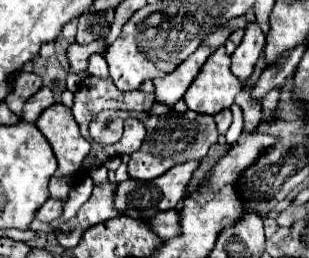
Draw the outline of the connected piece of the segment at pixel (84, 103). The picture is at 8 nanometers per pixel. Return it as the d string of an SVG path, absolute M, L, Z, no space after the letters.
M84 77L82 79L82 85L80 89L74 93L74 107L72 107L72 113L74 113L74 119L80 127L80 133L82 137L86 137L90 143L90 135L88 135L88 123L94 115L98 115L100 111L104 109L124 109L124 111L150 111L150 107L154 105L156 97L146 93L146 91L132 91L132 93L120 93L120 89L112 83L112 79L100 79L100 77Z

